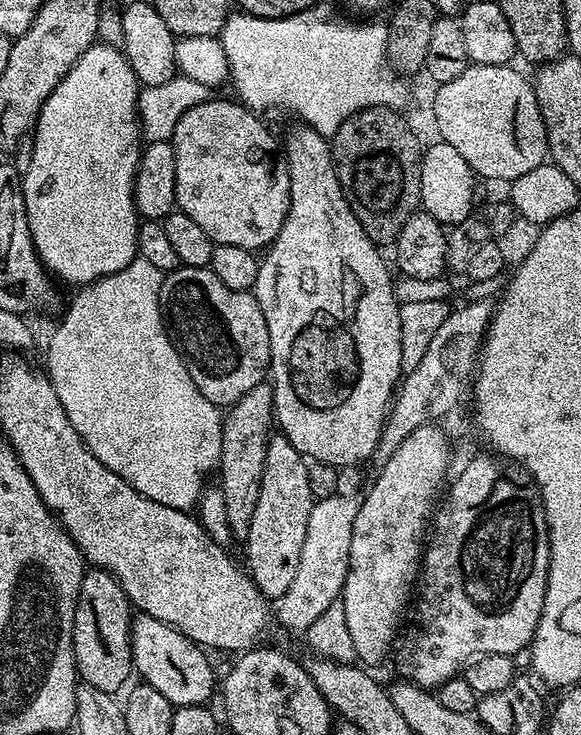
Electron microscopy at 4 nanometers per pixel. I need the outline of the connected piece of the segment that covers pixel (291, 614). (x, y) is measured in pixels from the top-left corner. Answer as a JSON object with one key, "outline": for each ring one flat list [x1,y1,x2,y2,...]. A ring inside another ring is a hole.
{"outline":[[324,494,313,503,310,522,306,522,306,539,298,561,298,574,290,590,274,604,274,620,288,632,307,633,323,611,341,599,348,577,348,555,352,541,352,523,360,509,361,497]]}

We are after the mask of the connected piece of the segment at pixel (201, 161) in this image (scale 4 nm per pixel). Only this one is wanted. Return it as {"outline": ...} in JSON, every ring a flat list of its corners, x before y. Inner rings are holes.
{"outline":[[209,98,198,106,190,106,174,126,170,143,174,150,176,208,194,218,194,222,206,230,213,245,264,250,276,239,278,230,282,230,290,202,288,161,278,140,276,144,275,138,260,120,263,119,257,113,235,99]]}

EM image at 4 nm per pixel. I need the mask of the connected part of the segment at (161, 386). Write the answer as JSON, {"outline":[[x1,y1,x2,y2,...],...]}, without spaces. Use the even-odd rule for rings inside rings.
{"outline":[[137,258,130,262,130,266,118,270,114,274,103,276,101,280,96,280,93,284,83,285,77,291,80,293,73,298,72,305,65,310,64,321,57,326,56,333,48,340,46,375,48,381,54,386,54,394,58,394,58,402,62,402,62,410,66,410,66,418,70,418,70,426,74,426,74,430,78,430,78,434,84,445,90,450,90,454,94,454,94,458,98,458,98,462,102,462,102,466,114,470,114,474,118,474,118,478,122,478,131,488,138,490,138,494,142,494,154,502,162,502,171,508,192,510,195,509,196,501,200,499,200,494,206,487,204,475,211,468,213,471,220,462,222,412,217,404,210,402,210,398,206,398,206,394,202,394,202,390,198,390,198,386,194,386,194,378,190,378,190,370,186,370,180,357,180,351,176,349,171,336,168,335,164,316,160,312,160,287,164,278,165,273,160,272,158,266]]}

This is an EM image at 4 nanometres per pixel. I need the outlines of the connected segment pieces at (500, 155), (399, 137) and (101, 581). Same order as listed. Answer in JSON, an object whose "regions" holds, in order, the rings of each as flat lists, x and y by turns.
{"regions":[[[469,63,458,78,450,78,450,82,439,85,435,89,436,97,432,100,432,120,440,131,439,139,443,143,454,146,462,158,472,167,477,177,485,176,488,180,505,180,511,182,522,178,522,174,534,170,534,166,545,163,549,159,546,126,536,102,531,79,516,69,512,64,498,66,482,66]],[[364,108,355,112,336,133,330,137,332,145,332,161,336,167,336,177,342,186,342,194,354,210,362,230,377,246,391,245,396,235,406,226,406,218,410,218,421,207,420,203,420,158,422,143,416,137,408,120,395,108]],[[89,567,80,583,72,631,76,671,83,683,94,686,94,690,102,690,109,694,116,694,120,687,123,689,129,683,128,675,131,677,134,672,132,666,133,619,132,601,128,599,122,586,104,569]]]}

